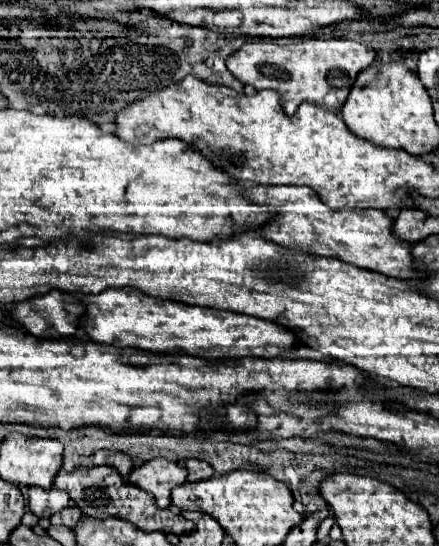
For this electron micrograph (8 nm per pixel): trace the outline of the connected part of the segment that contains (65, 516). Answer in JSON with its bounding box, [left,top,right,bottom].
[50,506,82,528]

